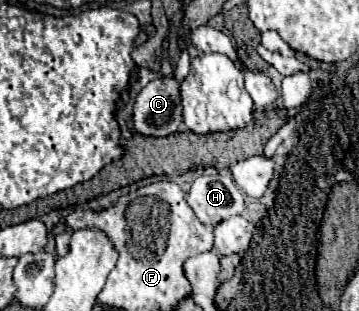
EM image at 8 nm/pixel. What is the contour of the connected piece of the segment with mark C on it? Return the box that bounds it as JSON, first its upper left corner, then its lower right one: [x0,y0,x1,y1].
[133,50,189,136]

